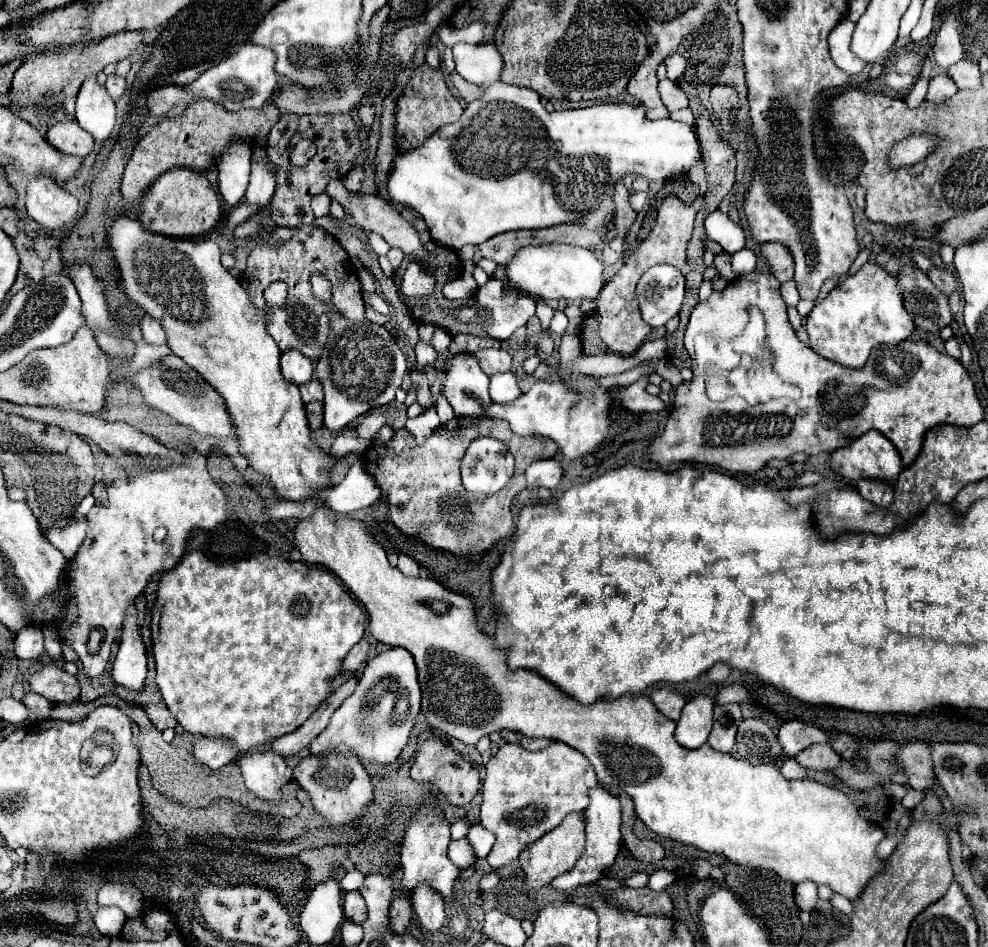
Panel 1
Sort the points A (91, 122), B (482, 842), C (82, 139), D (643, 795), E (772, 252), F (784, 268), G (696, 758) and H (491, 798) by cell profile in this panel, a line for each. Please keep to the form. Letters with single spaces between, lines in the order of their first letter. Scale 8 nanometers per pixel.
A
B
C
D G
E F
H

